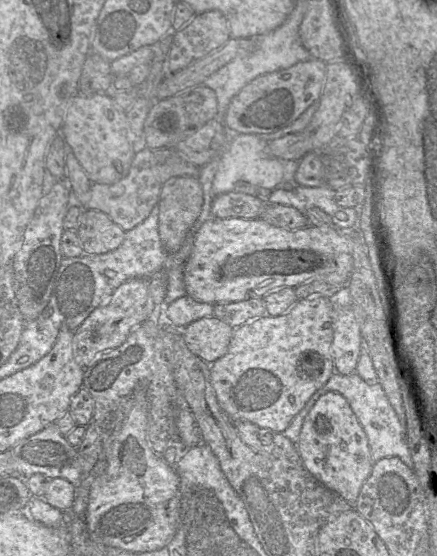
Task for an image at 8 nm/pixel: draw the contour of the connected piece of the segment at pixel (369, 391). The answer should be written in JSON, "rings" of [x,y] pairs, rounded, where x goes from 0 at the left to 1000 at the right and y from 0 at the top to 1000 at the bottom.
{"rings":[[[764,669],[748,689],[709,714],[696,734],[670,752],[645,781],[668,797],[680,799],[700,748],[735,712],[760,703],[773,705],[796,721],[840,782],[849,822],[856,831],[886,822],[913,822],[936,842],[945,844],[941,817],[929,795],[927,768],[918,764],[874,694],[867,687],[842,691],[812,669],[801,674],[780,674]]]}

